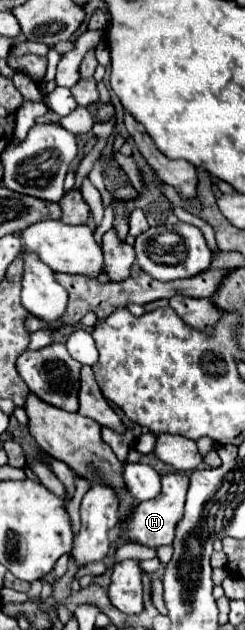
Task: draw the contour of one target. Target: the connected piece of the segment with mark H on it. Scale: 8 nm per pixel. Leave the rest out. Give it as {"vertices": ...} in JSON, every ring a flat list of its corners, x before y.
{"vertices":[[171,471,171,473,165,473,161,477,161,485,163,485,163,489,155,499,139,503,137,509,133,511,133,515,127,521,123,521,123,525,121,525,121,537,123,539,139,541,139,543,145,543,149,547,171,545,171,541,175,539,175,525,183,517,183,505,185,505,185,493,187,493,189,477]]}

